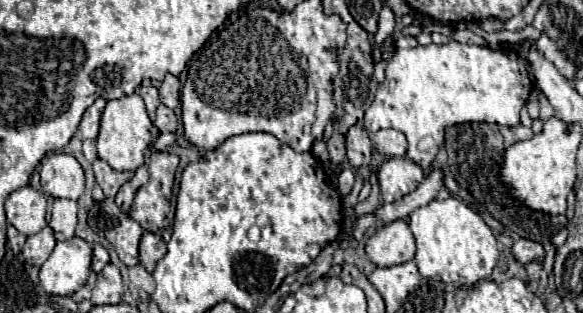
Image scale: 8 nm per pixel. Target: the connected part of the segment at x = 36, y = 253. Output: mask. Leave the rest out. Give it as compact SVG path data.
M45 226L41 232L27 238L23 246L25 262L29 262L31 266L41 267L41 264L51 256L53 248L55 248L55 234L51 226Z

